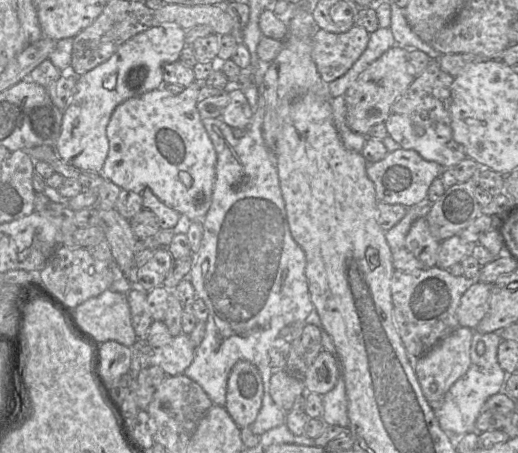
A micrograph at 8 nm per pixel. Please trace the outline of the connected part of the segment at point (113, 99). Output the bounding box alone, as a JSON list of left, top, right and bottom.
[55,24,187,173]

